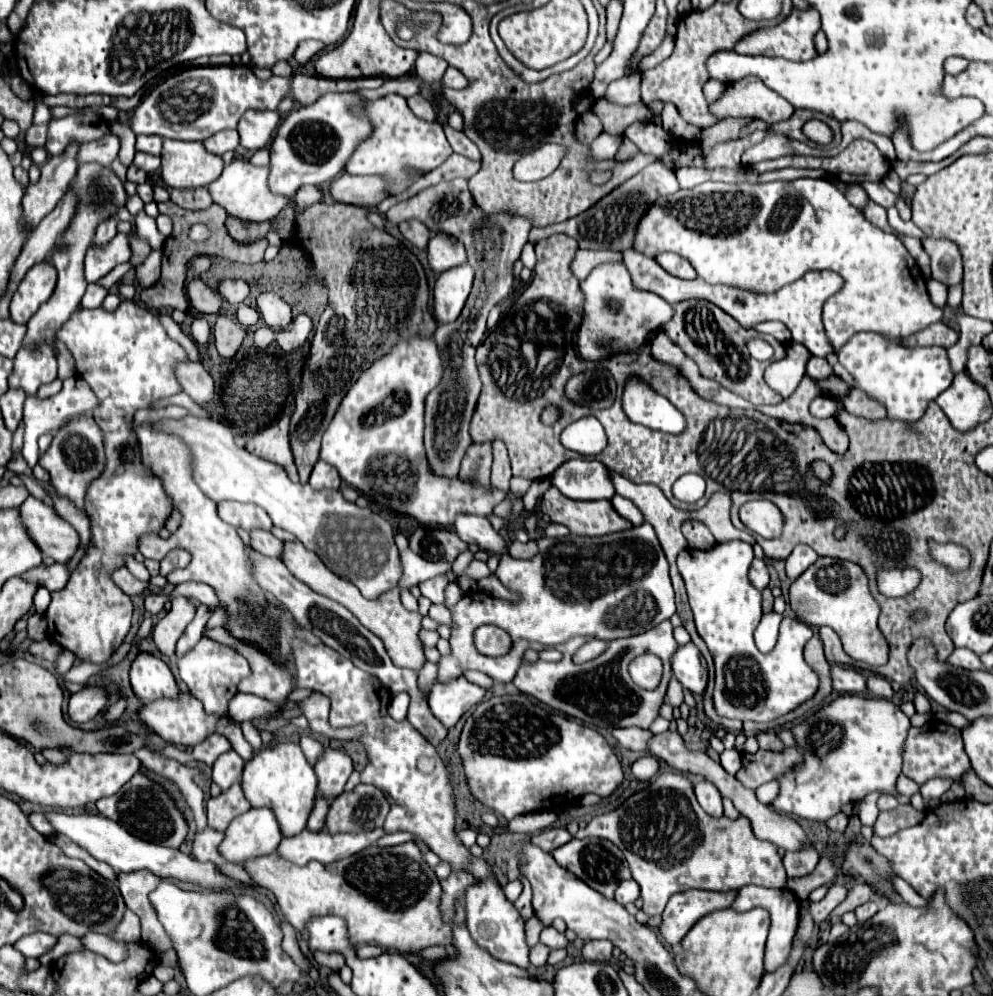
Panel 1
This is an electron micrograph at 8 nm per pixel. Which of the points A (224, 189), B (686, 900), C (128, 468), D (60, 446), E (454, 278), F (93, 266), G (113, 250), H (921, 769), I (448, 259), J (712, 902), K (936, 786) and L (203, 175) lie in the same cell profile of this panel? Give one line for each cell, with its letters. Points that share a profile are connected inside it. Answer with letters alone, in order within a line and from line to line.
A
B J
C
D
E
F G
H
I
K
L

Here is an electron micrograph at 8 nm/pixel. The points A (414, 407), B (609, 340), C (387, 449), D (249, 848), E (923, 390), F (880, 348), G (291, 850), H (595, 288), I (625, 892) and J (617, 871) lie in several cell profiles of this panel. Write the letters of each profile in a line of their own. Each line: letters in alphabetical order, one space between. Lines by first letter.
A C
B H
D
E F
G
I
J

